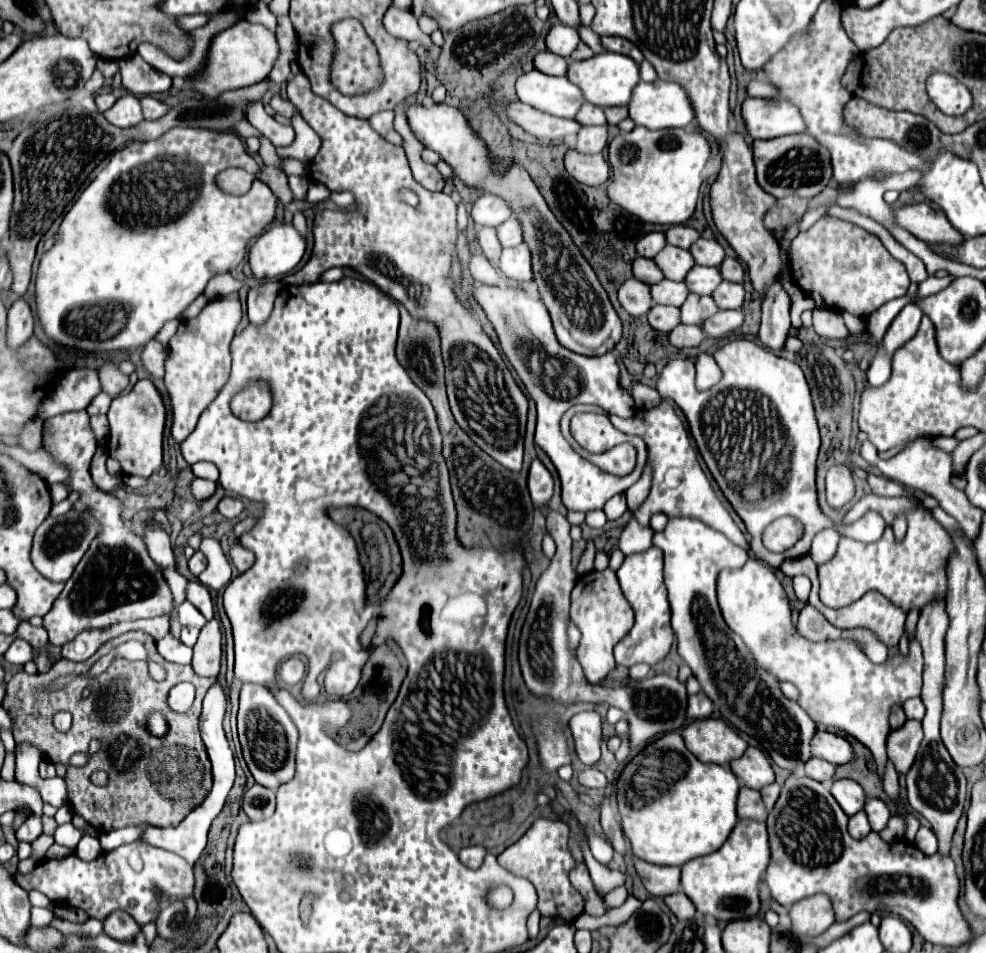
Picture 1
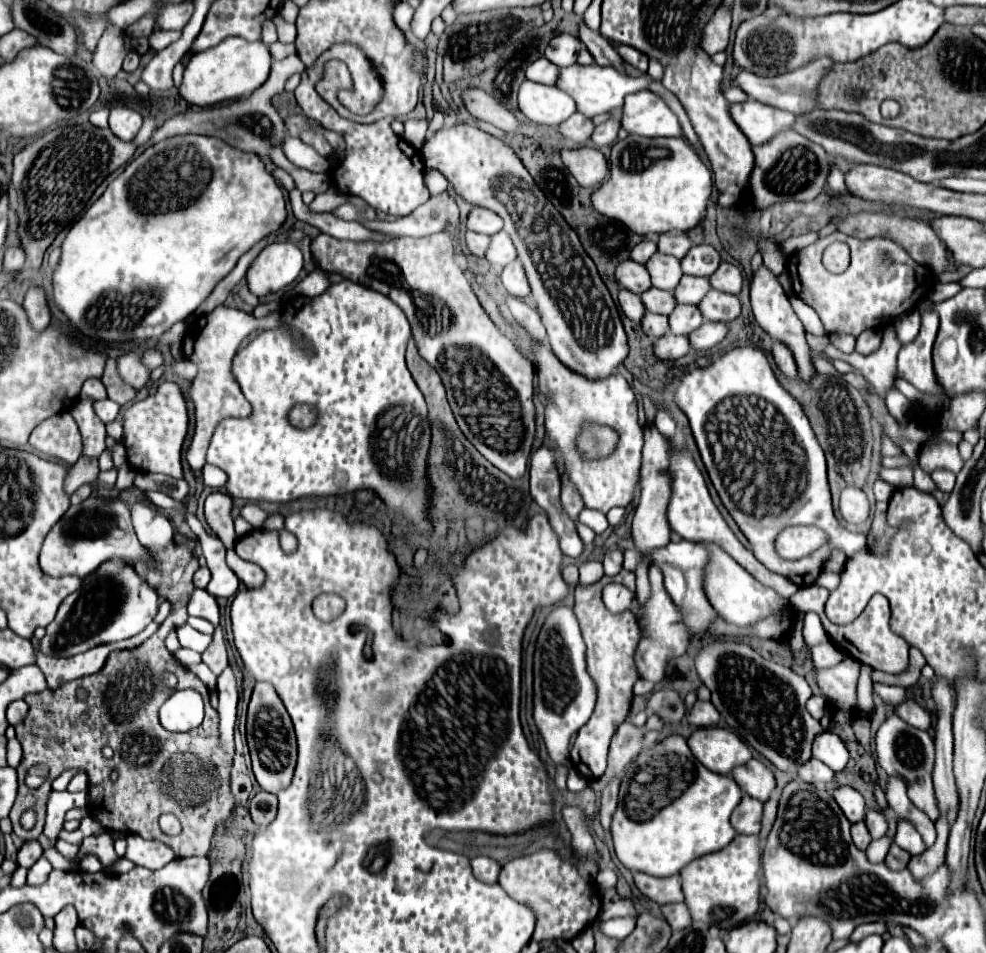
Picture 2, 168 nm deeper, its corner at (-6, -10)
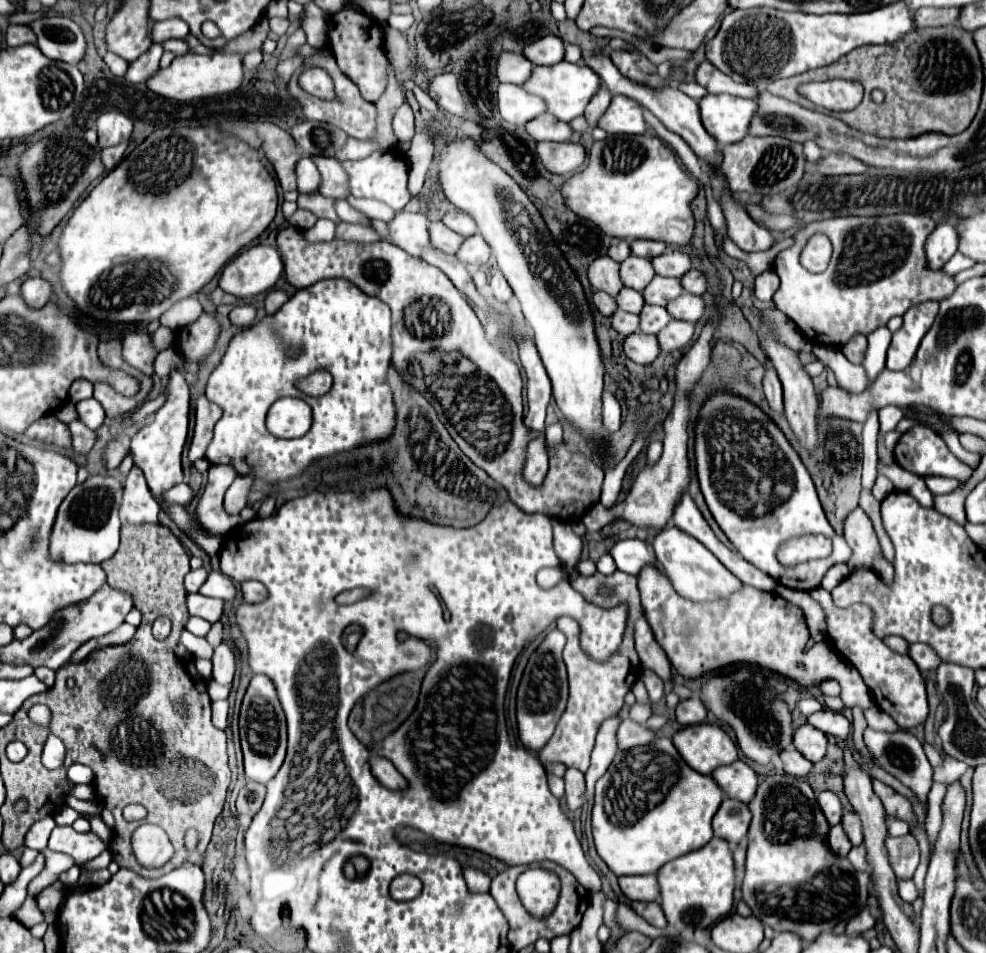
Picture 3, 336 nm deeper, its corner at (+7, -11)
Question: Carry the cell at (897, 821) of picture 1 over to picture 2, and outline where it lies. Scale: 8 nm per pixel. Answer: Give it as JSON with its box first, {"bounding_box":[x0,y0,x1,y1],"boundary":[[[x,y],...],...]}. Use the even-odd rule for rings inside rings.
{"bounding_box":[866,837,890,863],"boundary":[[[886,837],[872,841],[872,843],[868,845],[868,849],[866,849],[868,861],[870,861],[870,863],[880,863],[880,861],[884,861],[884,857],[886,857],[886,853],[888,853],[888,847],[890,847],[890,841],[888,841]]]}

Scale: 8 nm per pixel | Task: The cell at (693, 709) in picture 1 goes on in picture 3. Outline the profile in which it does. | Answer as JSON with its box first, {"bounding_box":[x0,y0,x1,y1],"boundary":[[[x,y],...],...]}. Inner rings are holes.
{"bounding_box":[677,696,707,726],"boundary":[[[699,696],[681,700],[677,706],[677,722],[681,726],[691,726],[691,724],[701,724],[707,718],[707,710],[701,702]]]}

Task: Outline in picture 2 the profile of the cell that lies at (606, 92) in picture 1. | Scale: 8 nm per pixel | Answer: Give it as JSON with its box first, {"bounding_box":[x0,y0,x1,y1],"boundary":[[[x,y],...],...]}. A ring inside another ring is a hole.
{"bounding_box":[558,65,654,117],"boundary":[[[570,65],[566,69],[560,69],[558,73],[558,89],[562,89],[564,93],[570,93],[570,97],[574,97],[574,101],[578,103],[578,113],[584,113],[586,117],[594,117],[600,113],[612,113],[622,109],[624,105],[624,97],[628,93],[636,93],[640,89],[648,89],[648,85],[654,79],[650,75],[642,75],[642,77],[628,77],[620,71],[616,71],[614,67],[600,67],[600,65]]]}

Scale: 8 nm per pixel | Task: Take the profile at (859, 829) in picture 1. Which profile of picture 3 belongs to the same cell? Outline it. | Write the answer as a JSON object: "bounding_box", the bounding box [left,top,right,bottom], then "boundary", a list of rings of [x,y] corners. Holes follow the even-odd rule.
{"bounding_box":[829,824,851,856],"boundary":[[[837,824],[837,826],[833,826],[829,830],[829,846],[831,846],[831,850],[835,854],[841,854],[841,856],[849,854],[851,842],[849,842],[849,838],[847,838],[847,834],[845,834],[845,830],[843,830],[841,824]]]}

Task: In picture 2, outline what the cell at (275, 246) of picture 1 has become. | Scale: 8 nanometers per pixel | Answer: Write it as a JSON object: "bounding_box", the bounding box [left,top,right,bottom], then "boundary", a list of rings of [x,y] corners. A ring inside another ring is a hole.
{"bounding_box":[246,241,302,297],"boundary":[[[286,241],[266,245],[246,273],[250,293],[266,297],[294,283],[302,271],[302,263],[302,251],[294,243]]]}

